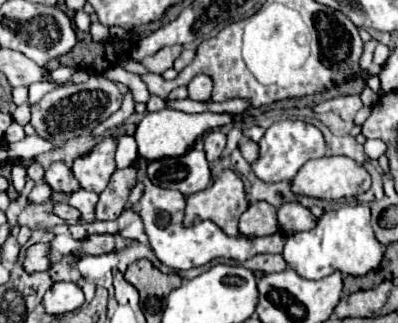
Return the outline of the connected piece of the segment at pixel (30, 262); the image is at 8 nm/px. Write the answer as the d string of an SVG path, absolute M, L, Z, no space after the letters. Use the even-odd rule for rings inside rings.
M47 243L31 245L31 247L27 249L27 257L25 257L23 267L25 267L29 273L33 273L33 271L45 271L45 269L49 267L47 251L49 251L49 245L47 245Z

